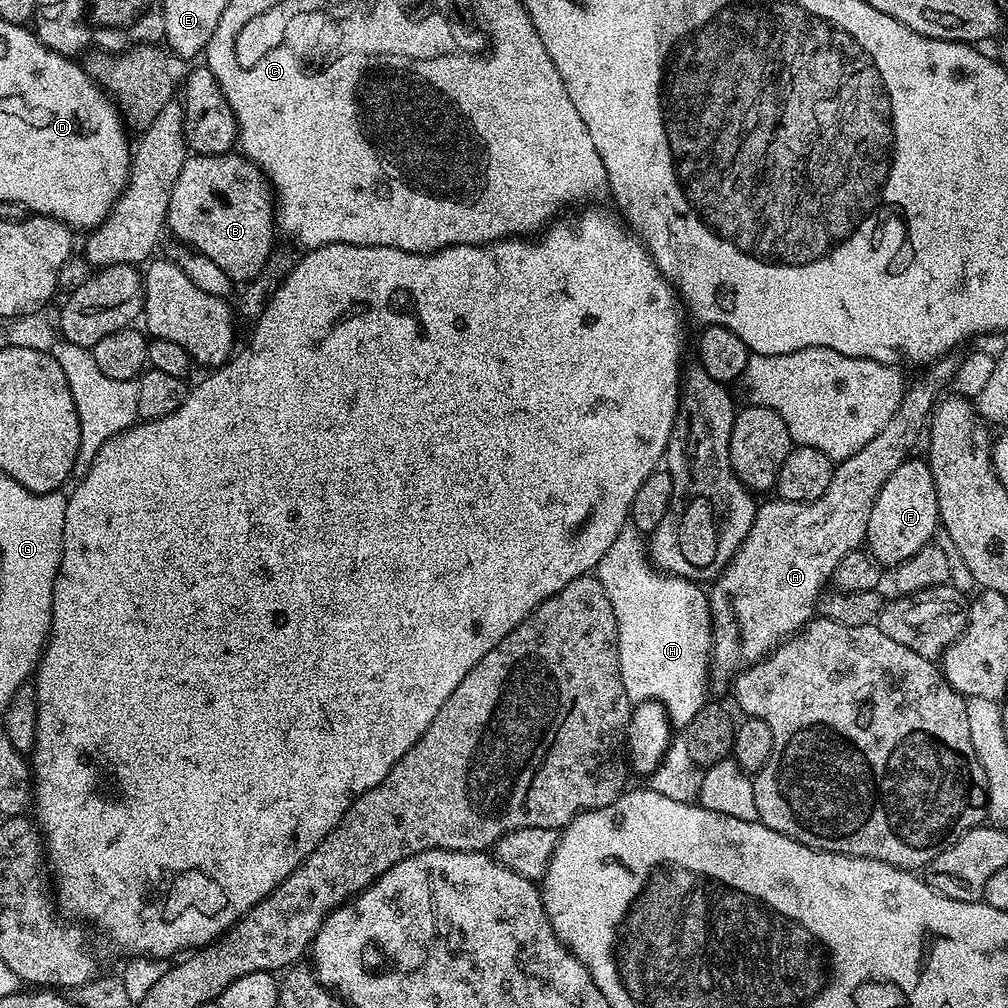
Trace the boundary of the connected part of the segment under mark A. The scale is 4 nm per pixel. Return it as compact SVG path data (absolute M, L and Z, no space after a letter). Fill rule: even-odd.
M909 399L896 417L868 442L858 454L839 461L826 494L809 504L795 504L777 499L776 504L761 503L750 530L731 560L719 569L716 581L708 592L708 609L712 611L712 655L710 664L716 668L751 669L776 651L782 638L791 638L813 619L814 609L831 581L834 570L848 552L855 552L865 543L874 502L880 496L886 478L909 455L908 447L920 431L925 431L930 416L920 400Z

